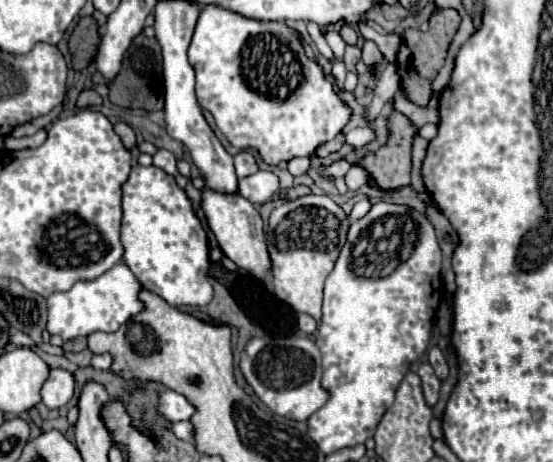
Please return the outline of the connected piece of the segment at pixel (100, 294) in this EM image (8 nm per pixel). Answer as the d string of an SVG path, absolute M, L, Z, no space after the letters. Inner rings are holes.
M126 264L112 266L106 274L94 280L76 282L70 290L46 298L48 302L48 332L62 336L62 340L88 336L92 332L116 332L124 322L144 310L138 294L142 286Z

